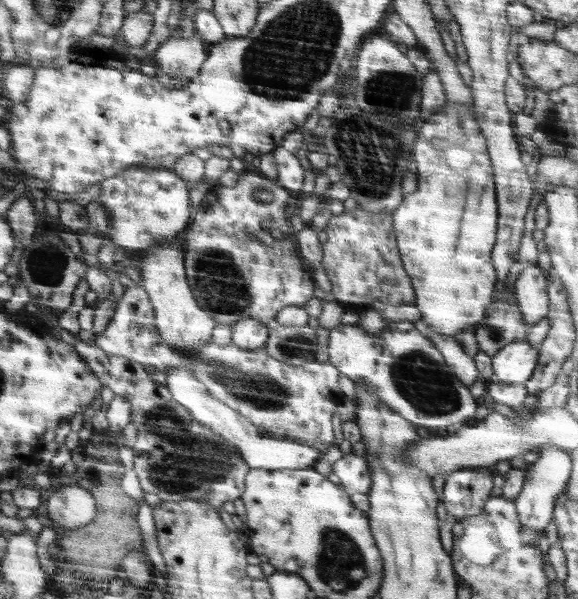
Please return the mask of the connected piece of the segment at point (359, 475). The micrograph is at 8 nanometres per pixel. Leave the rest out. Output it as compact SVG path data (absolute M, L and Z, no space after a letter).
M350 453L335 461L332 473L341 481L341 487L366 494L372 488L372 468L368 458Z

